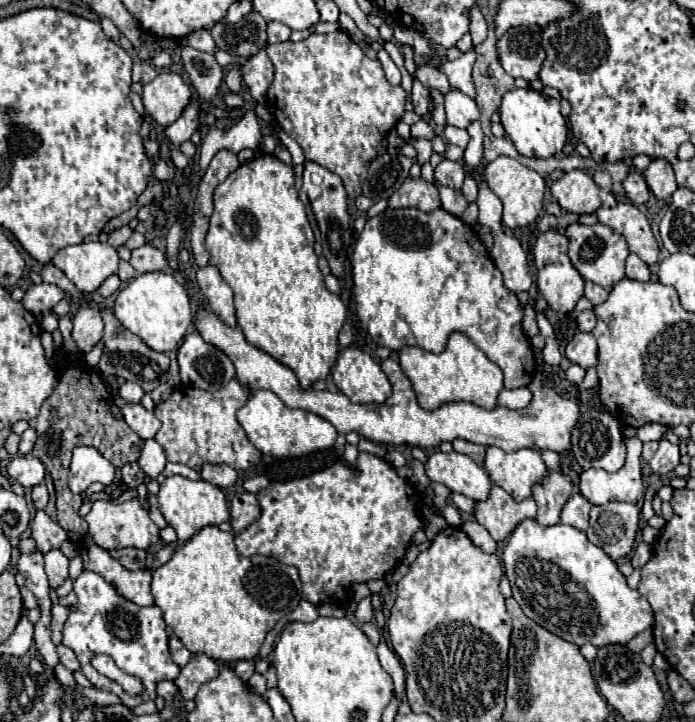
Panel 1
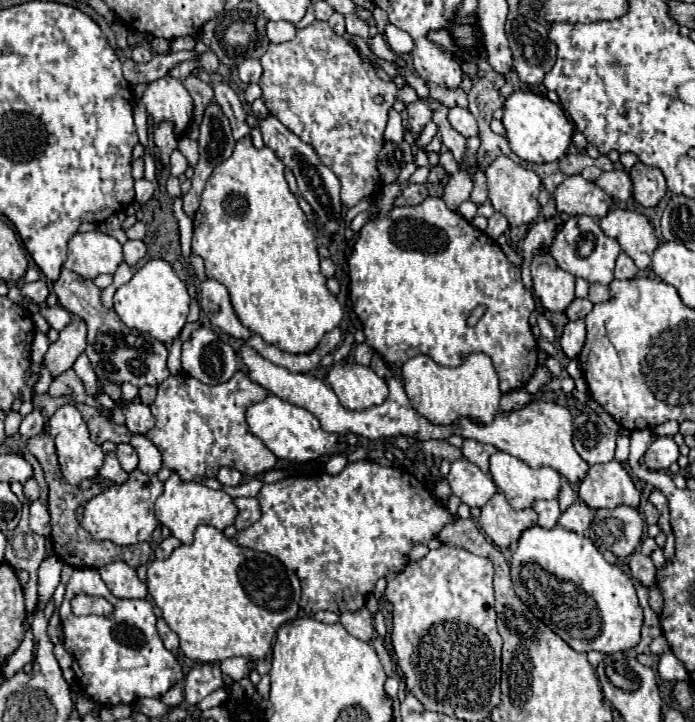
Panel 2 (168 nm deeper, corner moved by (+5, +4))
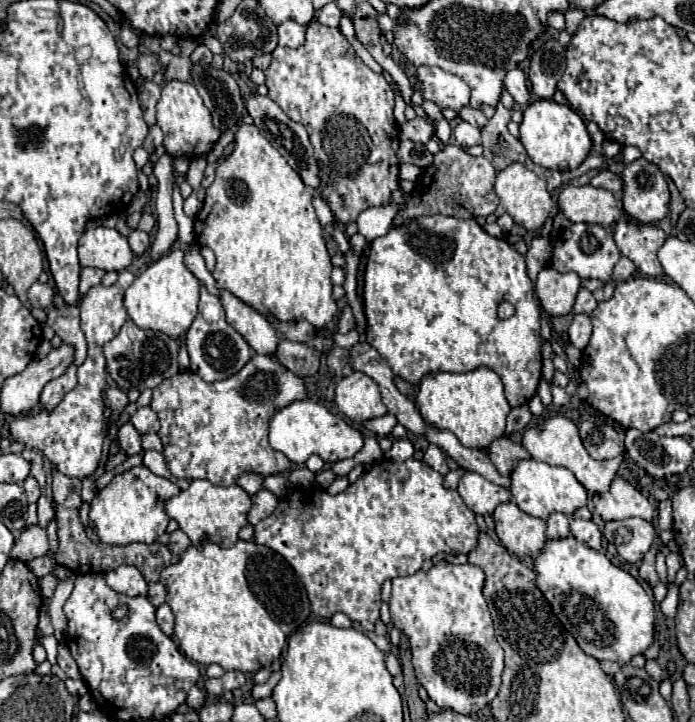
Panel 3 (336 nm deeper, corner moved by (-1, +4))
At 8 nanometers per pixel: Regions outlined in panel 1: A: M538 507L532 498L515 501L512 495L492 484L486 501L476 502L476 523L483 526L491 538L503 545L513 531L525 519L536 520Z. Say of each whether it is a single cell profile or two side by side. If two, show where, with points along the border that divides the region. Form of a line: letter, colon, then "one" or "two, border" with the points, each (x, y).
A: one

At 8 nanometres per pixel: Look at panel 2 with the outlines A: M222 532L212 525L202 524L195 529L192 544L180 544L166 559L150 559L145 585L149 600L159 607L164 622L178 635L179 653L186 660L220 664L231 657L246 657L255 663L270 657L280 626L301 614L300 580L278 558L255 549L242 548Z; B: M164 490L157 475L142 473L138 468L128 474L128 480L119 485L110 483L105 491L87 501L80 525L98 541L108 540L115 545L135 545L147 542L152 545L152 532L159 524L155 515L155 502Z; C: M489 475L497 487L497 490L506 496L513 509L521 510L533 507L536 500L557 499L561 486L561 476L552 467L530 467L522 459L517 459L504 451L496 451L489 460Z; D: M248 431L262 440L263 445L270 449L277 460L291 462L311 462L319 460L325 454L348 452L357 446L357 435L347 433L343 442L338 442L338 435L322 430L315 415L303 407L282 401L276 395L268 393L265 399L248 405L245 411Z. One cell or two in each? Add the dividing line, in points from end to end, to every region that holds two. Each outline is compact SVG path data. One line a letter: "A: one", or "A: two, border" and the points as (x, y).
A: one
B: one
C: one
D: one

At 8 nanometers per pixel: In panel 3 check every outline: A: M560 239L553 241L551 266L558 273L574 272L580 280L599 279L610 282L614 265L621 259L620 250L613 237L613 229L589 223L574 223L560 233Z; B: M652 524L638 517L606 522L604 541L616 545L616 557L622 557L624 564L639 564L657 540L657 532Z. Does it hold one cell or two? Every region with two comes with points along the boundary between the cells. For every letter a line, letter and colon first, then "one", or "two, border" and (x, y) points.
A: one
B: one

